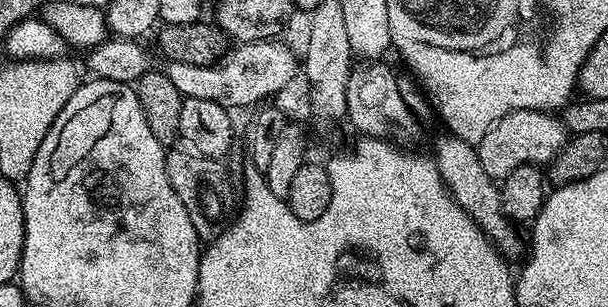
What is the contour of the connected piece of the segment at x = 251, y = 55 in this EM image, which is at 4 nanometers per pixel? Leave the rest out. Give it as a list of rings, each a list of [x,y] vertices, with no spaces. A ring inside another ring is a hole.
[[[275,38],[272,40],[258,40],[256,43],[238,44],[230,51],[227,51],[217,64],[208,66],[169,61],[166,66],[166,73],[172,84],[176,86],[176,90],[184,98],[207,99],[208,101],[216,102],[218,105],[224,105],[228,110],[250,106],[254,103],[254,105],[257,105],[262,102],[260,100],[284,89],[295,78],[296,74],[298,76],[300,68],[298,56],[296,60],[295,54],[280,41]]]

